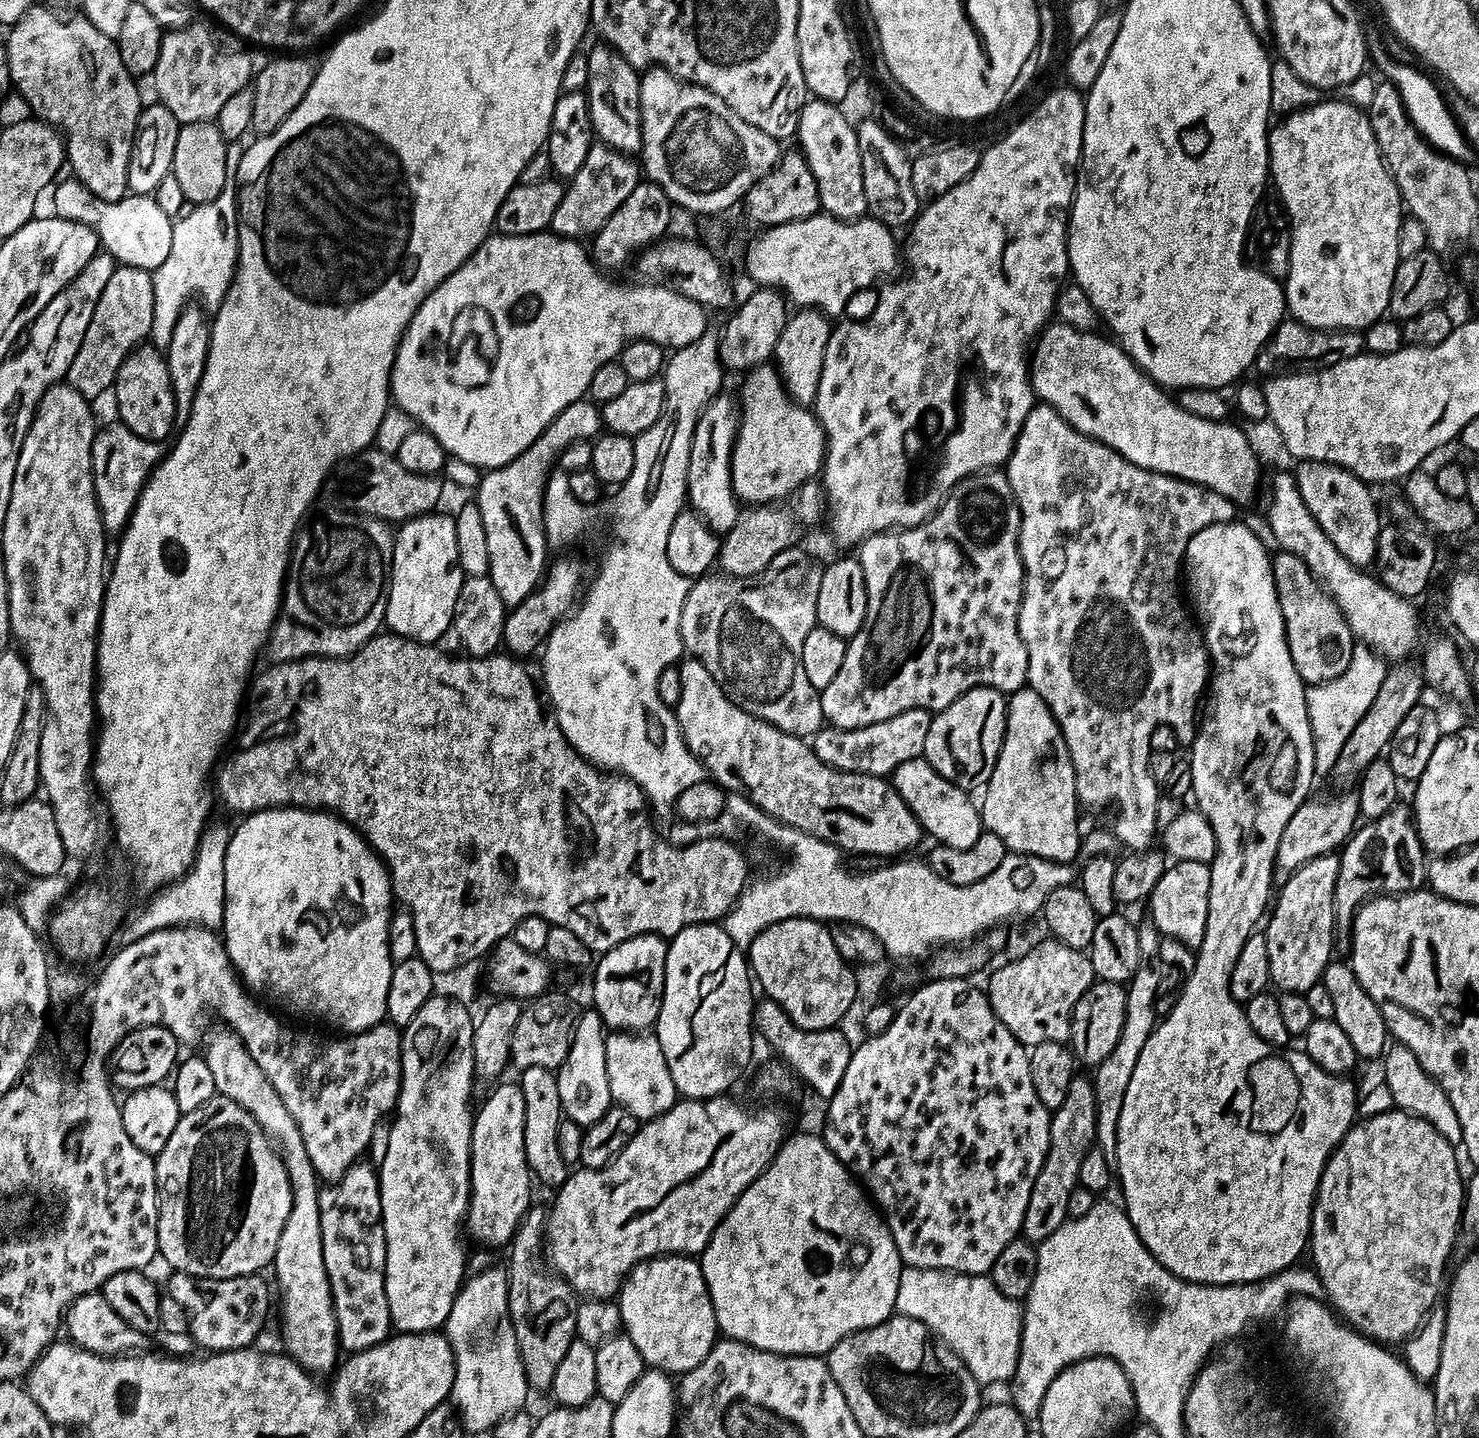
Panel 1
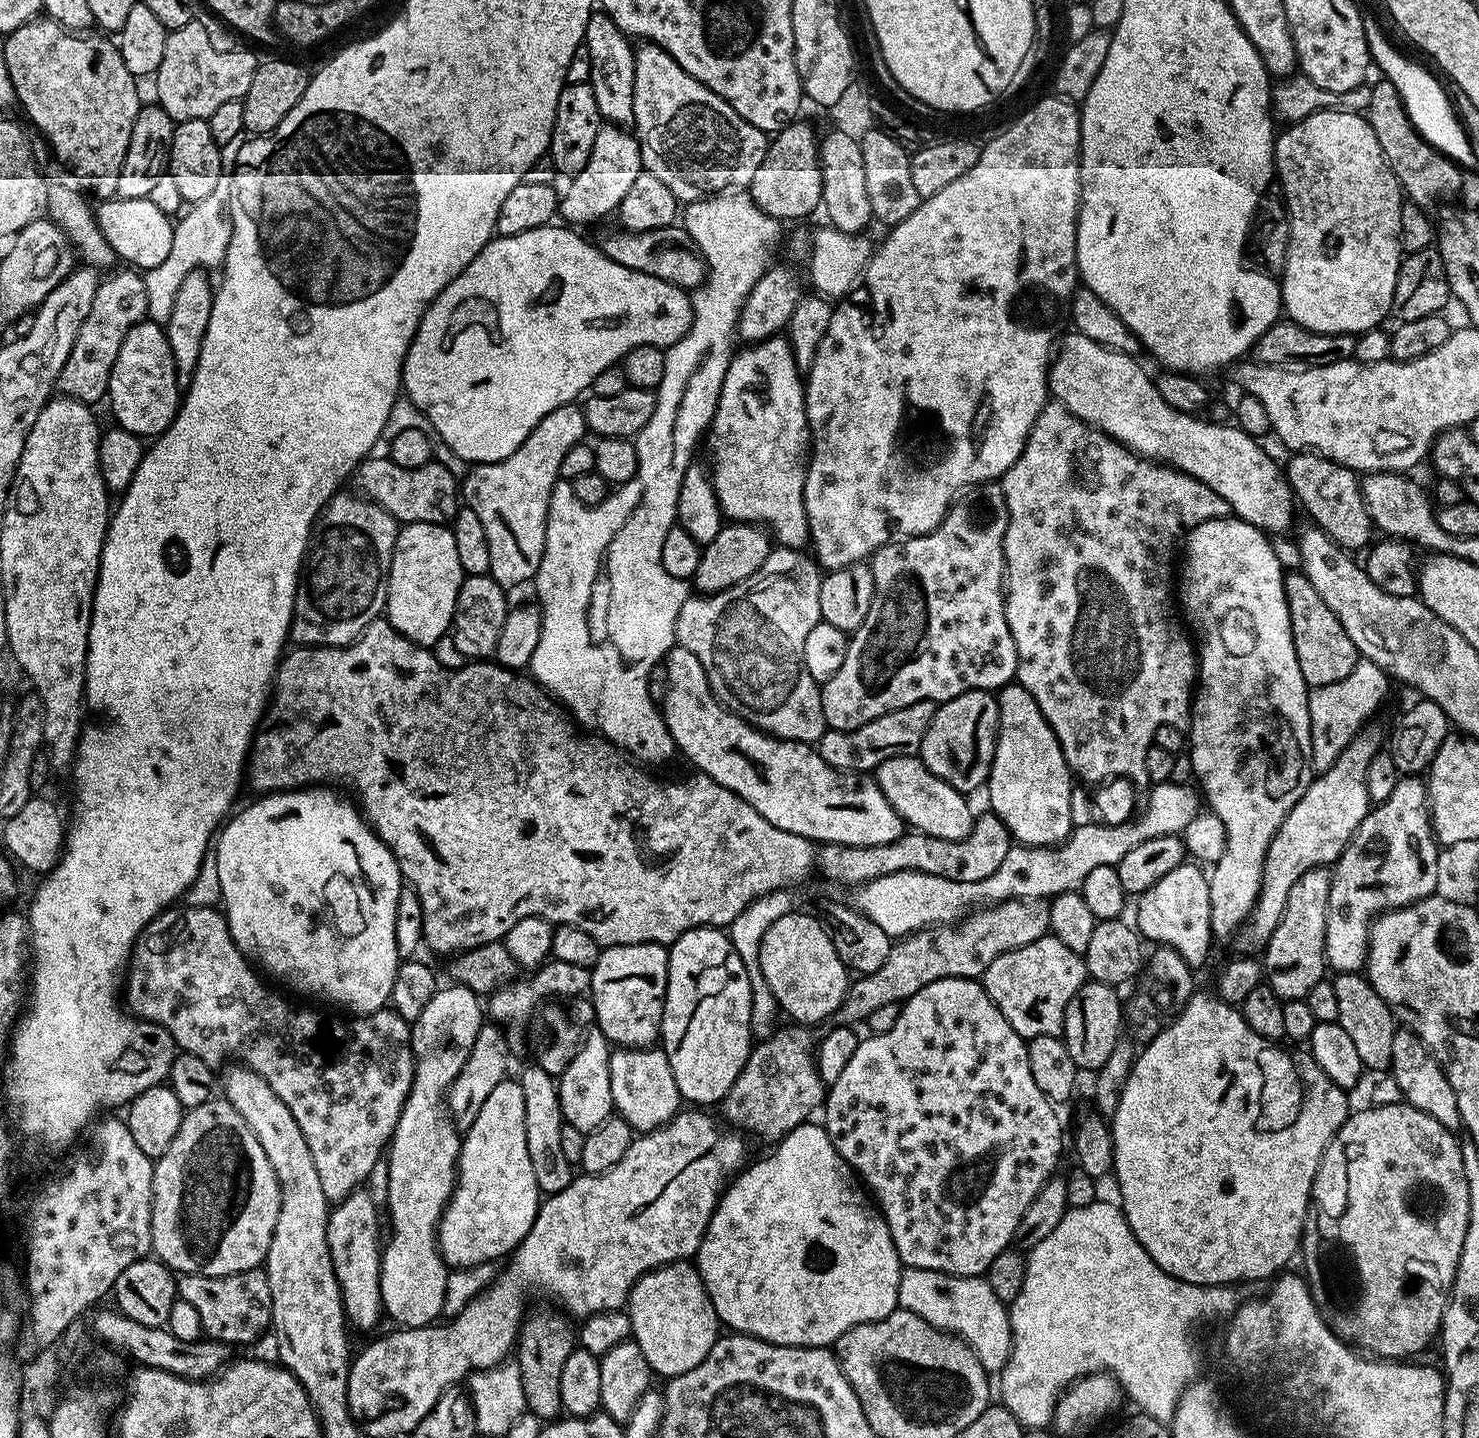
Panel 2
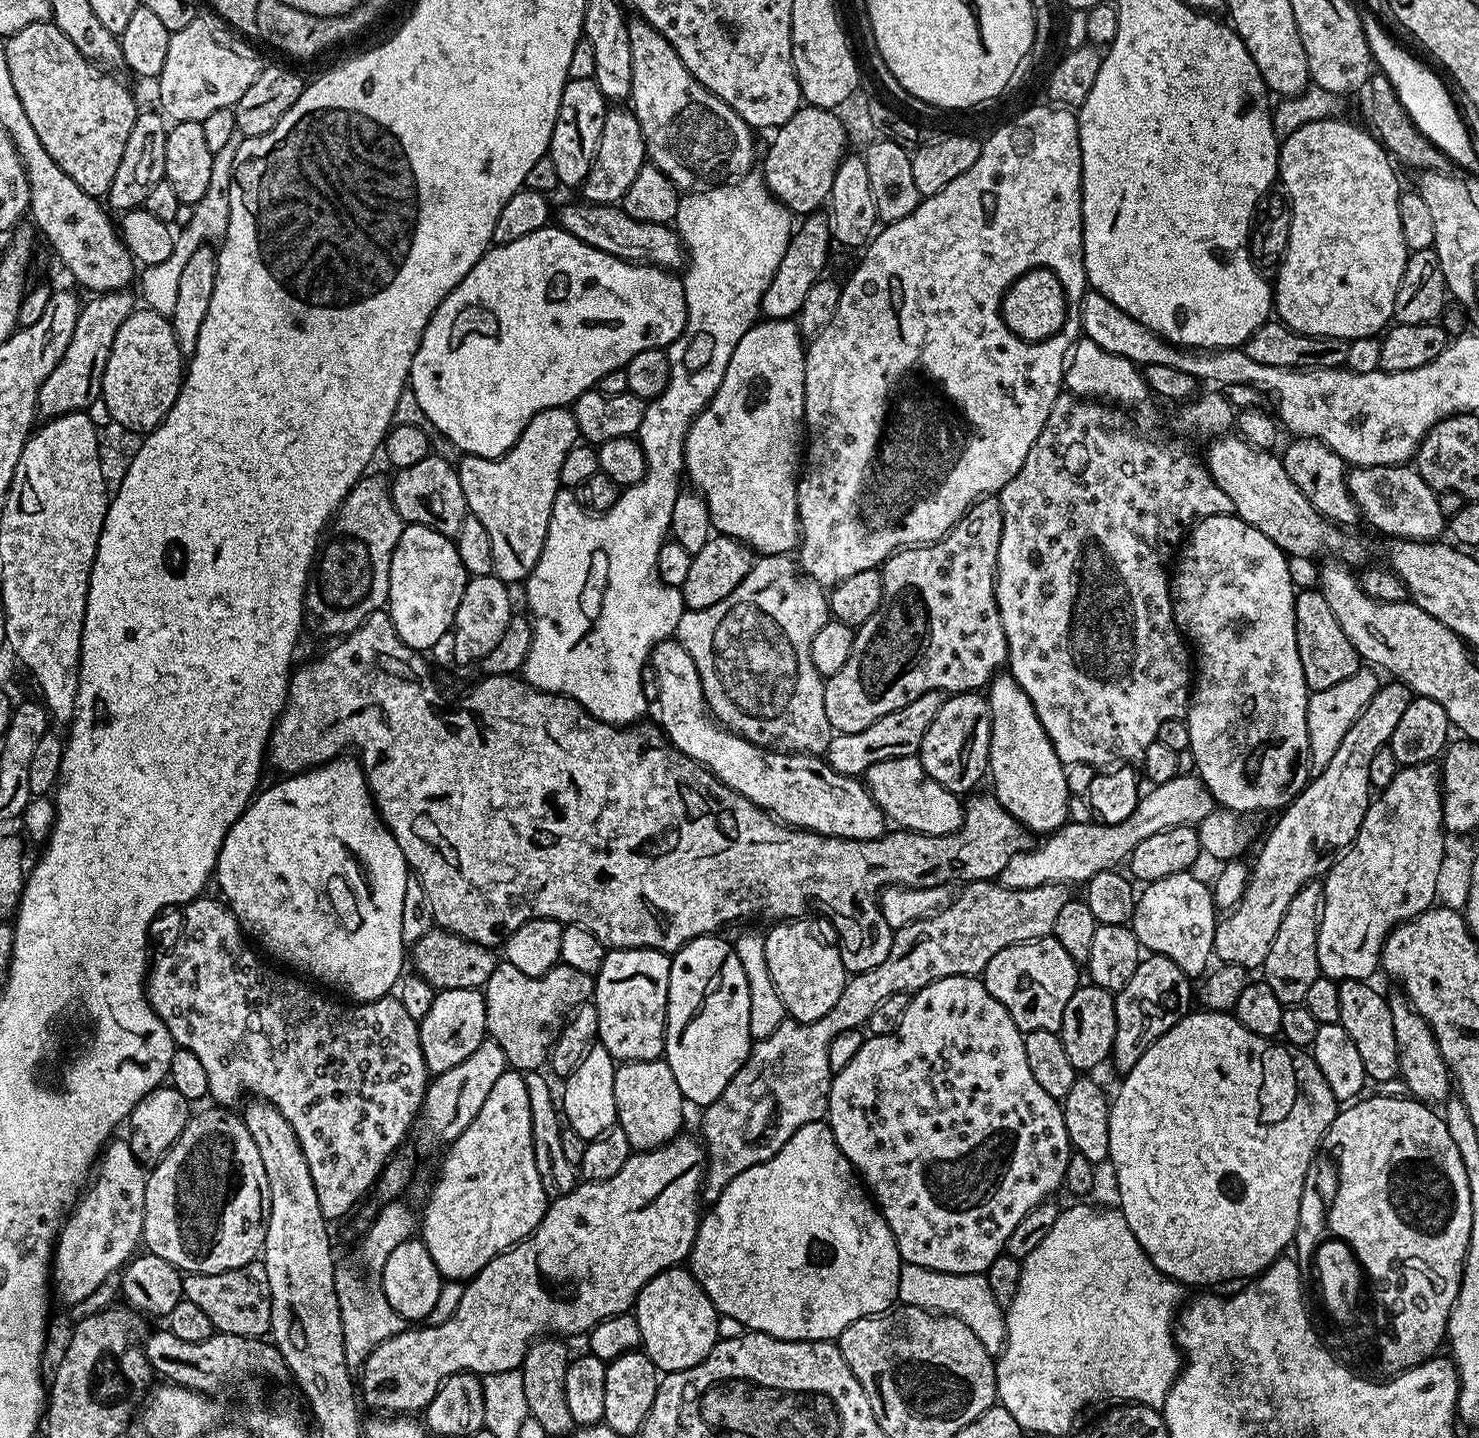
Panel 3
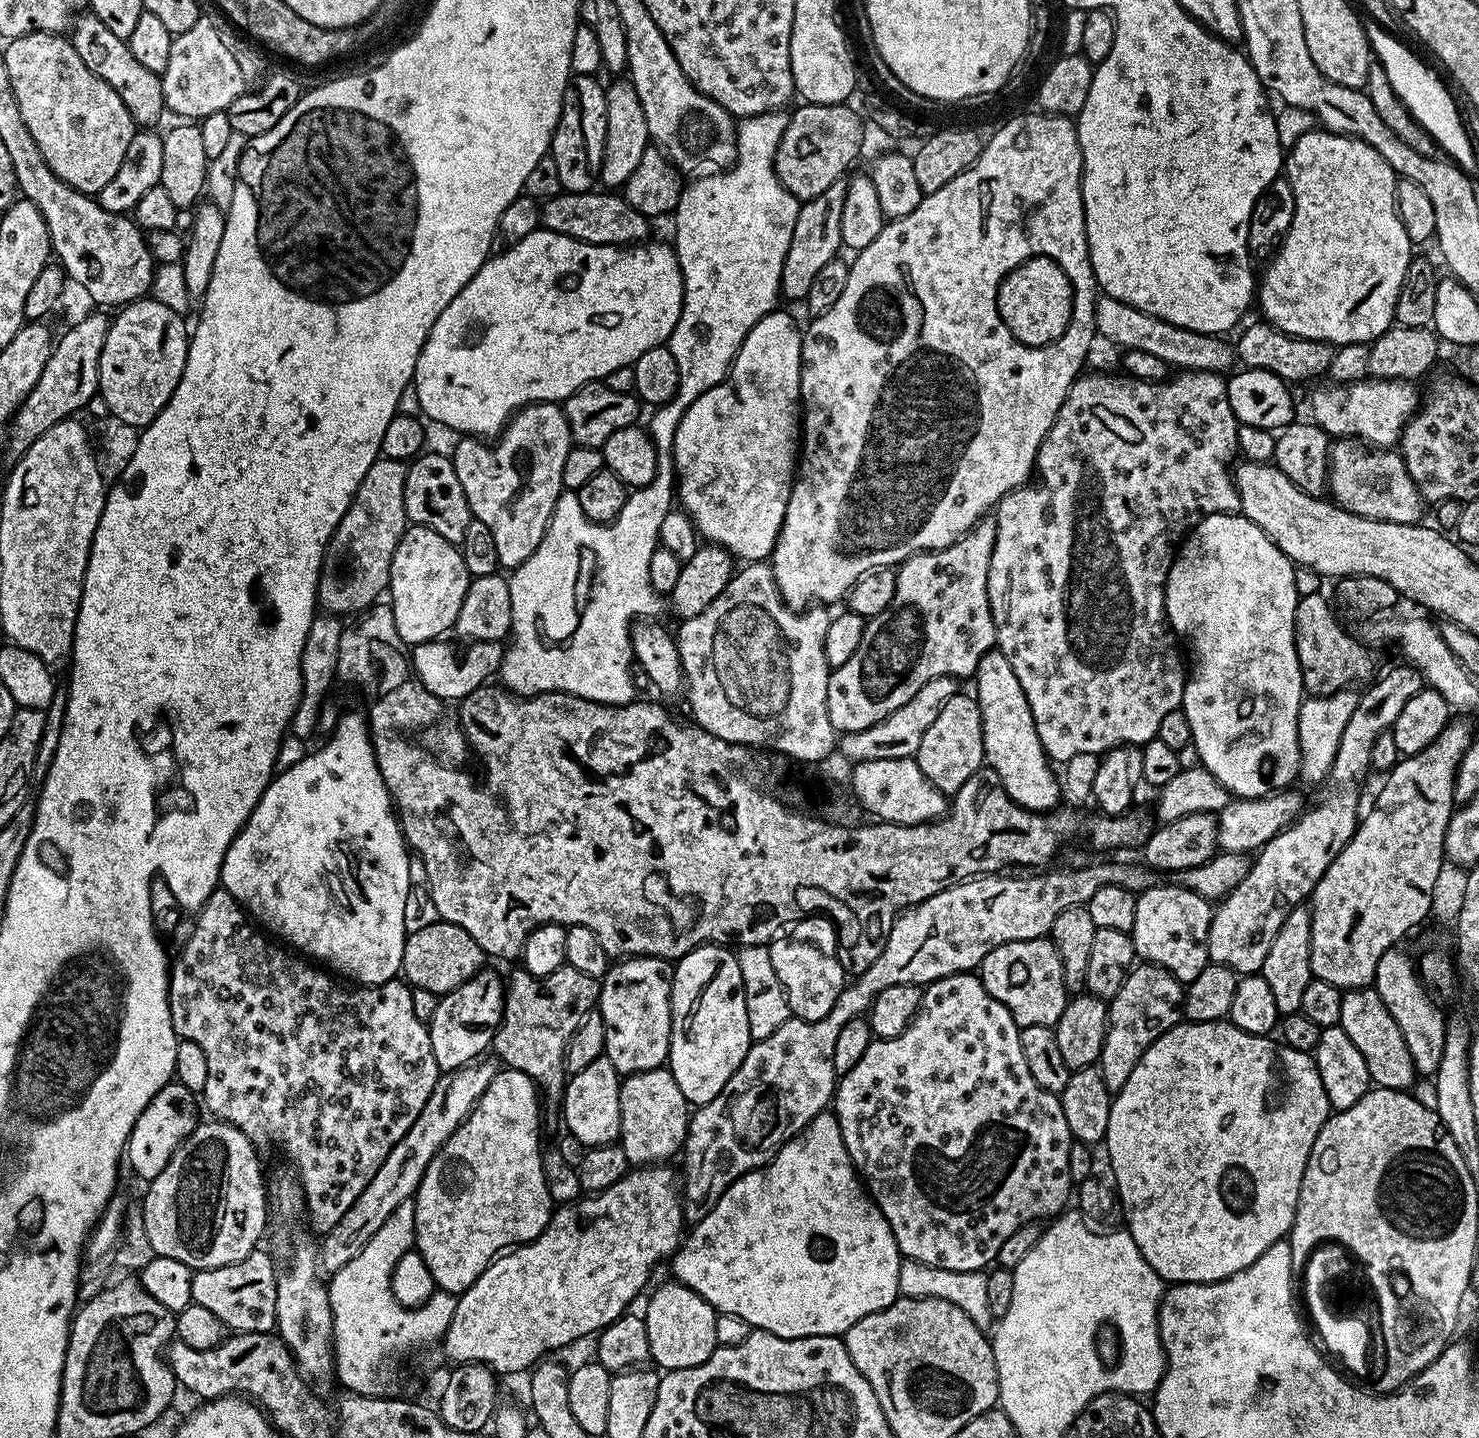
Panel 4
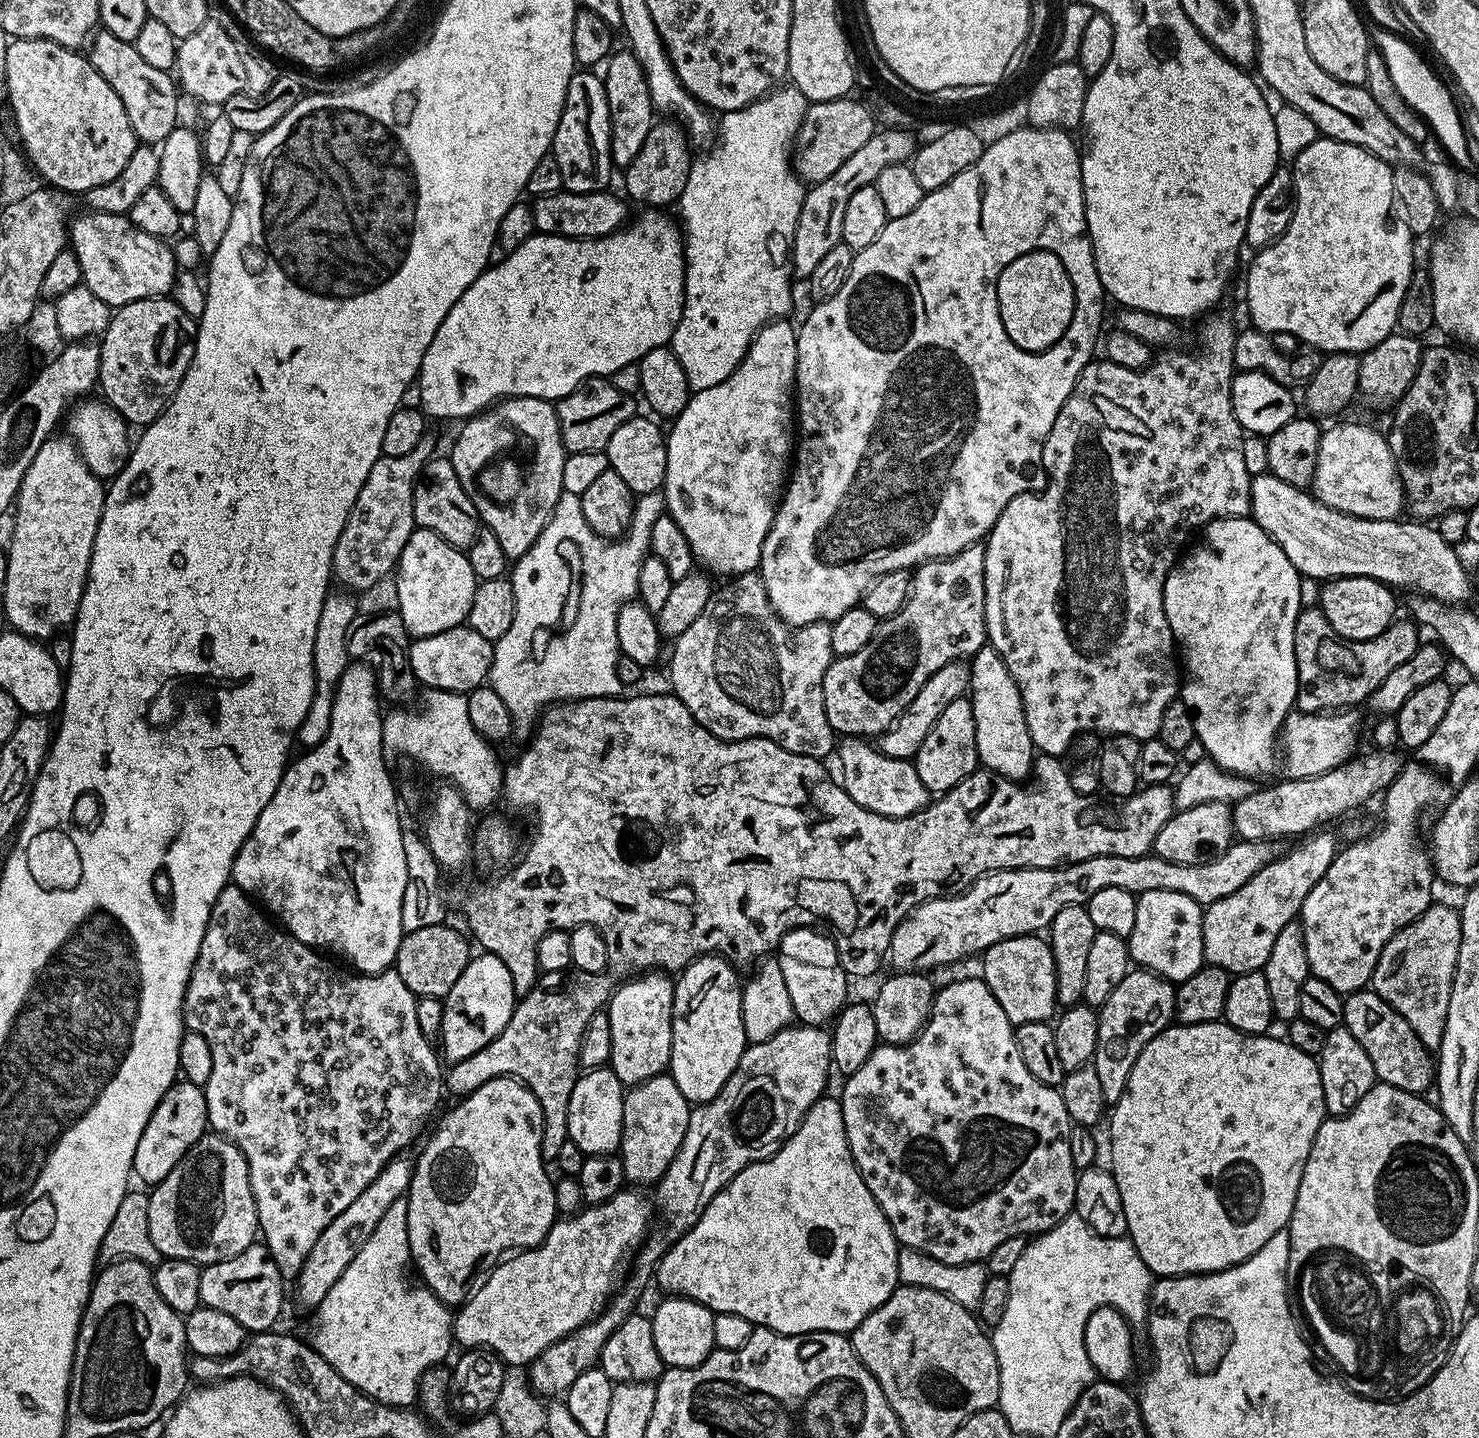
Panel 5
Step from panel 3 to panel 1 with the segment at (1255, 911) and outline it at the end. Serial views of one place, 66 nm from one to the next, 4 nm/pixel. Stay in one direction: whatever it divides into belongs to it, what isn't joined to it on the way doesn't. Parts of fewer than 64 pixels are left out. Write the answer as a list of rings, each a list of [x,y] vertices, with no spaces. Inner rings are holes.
[[[1354,792],[1328,800],[1306,800],[1294,812],[1294,817],[1287,822],[1286,829],[1279,838],[1276,868],[1284,871],[1284,874],[1291,874],[1310,858],[1331,855],[1347,843],[1347,839],[1355,831],[1359,816],[1357,796]]]

